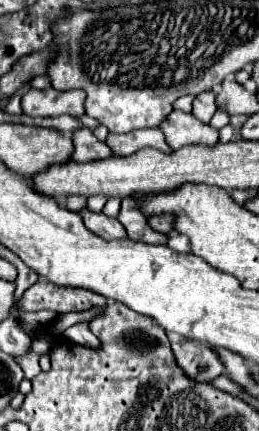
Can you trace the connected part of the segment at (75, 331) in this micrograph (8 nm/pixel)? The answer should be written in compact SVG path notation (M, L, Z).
M88 324L70 326L64 334L66 334L72 342L76 342L76 344L84 344L84 346L88 346L88 348L98 348L98 346L100 346L100 340L90 332Z

